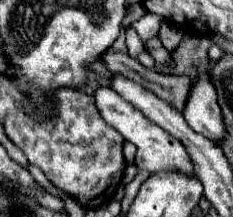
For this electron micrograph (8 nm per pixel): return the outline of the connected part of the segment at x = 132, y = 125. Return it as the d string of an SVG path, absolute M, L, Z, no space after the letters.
M107 87L97 89L95 99L97 99L97 107L99 107L103 119L139 149L139 155L135 159L135 165L139 169L147 169L151 173L179 171L185 175L197 175L193 169L193 161L191 161L189 153L185 151L185 147L179 143L179 139L175 139L173 135L165 133L161 127L151 123L141 111L137 111L137 107L133 107L129 101L125 101L121 95L117 95L113 89L107 89Z

